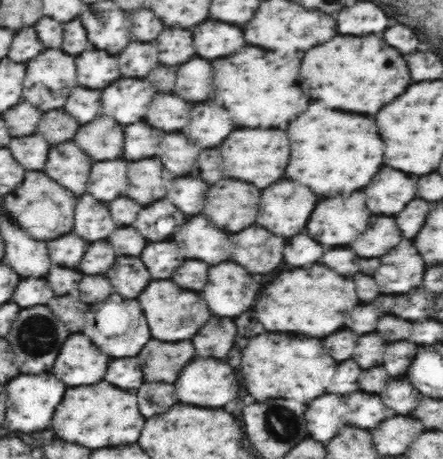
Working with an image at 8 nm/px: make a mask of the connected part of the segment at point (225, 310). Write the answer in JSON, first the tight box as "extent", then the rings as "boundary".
{"extent":[202,262,260,316],"boundary":[[[234,262],[210,266],[208,284],[202,292],[208,308],[218,316],[238,316],[246,312],[260,292],[256,274],[250,274]]]}

